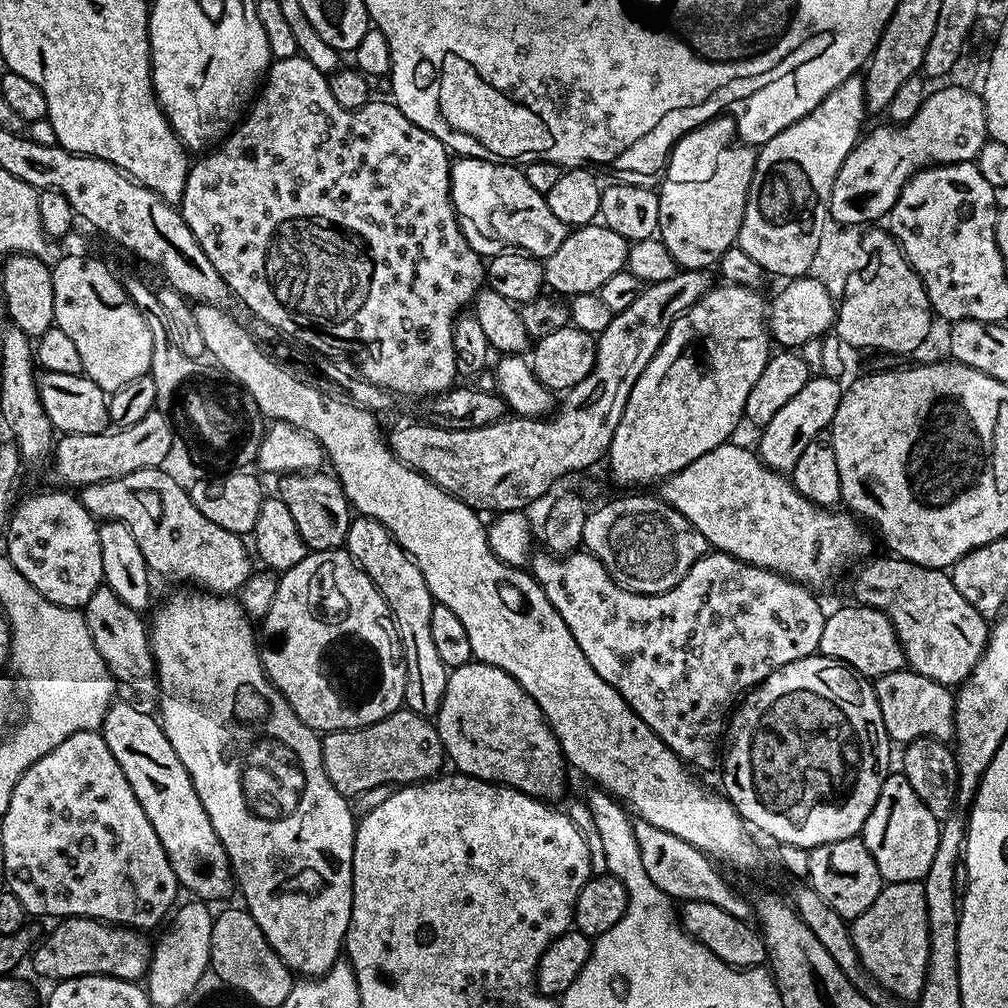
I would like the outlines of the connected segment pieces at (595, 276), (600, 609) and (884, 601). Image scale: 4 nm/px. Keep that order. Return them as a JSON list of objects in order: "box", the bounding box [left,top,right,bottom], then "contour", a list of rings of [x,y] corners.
[{"box":[543,222,629,298],"contour":[[[593,222],[569,231],[566,242],[554,250],[543,261],[544,283],[553,293],[571,298],[587,292],[599,293],[602,282],[607,282],[613,274],[625,271],[628,263],[629,241],[622,234]]]},{"box":[530,550,826,768],"contour":[[[540,550],[540,553],[533,555],[530,560],[530,571],[532,577],[542,586],[542,590],[546,594],[546,598],[550,598],[550,602],[554,606],[554,610],[558,610],[558,614],[562,614],[562,622],[566,622],[566,626],[570,626],[570,634],[574,634],[574,642],[578,642],[578,646],[582,646],[582,654],[586,654],[586,662],[590,662],[590,666],[594,666],[594,670],[598,670],[598,678],[605,680],[610,686],[614,686],[614,690],[618,690],[618,694],[622,694],[622,698],[629,704],[633,710],[638,714],[638,718],[642,718],[642,722],[646,722],[646,726],[650,726],[650,730],[654,730],[654,734],[659,738],[662,743],[674,753],[675,756],[679,756],[684,761],[685,765],[696,768],[712,768],[717,767],[718,764],[718,752],[716,756],[716,747],[720,744],[720,735],[725,735],[726,721],[729,719],[730,713],[733,711],[734,705],[747,693],[749,690],[761,684],[771,672],[778,670],[782,666],[786,666],[790,662],[794,662],[798,658],[806,658],[807,656],[817,655],[820,643],[822,642],[822,626],[826,619],[826,608],[823,608],[818,601],[815,600],[813,593],[809,589],[805,588],[803,584],[796,584],[792,580],[787,580],[784,576],[779,576],[777,572],[771,572],[765,568],[759,568],[753,564],[747,564],[742,562],[738,558],[728,556],[725,552],[717,552],[715,550],[709,551],[708,555],[703,556],[698,562],[694,562],[694,566],[690,566],[690,570],[686,574],[686,578],[682,578],[682,582],[678,582],[678,586],[674,586],[670,590],[665,592],[659,592],[653,596],[647,596],[641,592],[631,592],[629,588],[623,588],[618,582],[614,582],[614,578],[607,572],[602,566],[602,562],[598,558],[594,558],[592,553],[587,550],[577,550],[571,552],[569,556],[557,556],[547,550]]]},{"box":[852,554,989,686],"contour":[[[884,554],[881,560],[871,560],[855,569],[856,577],[852,580],[855,603],[865,608],[877,608],[890,618],[911,671],[945,686],[963,684],[974,666],[978,666],[988,644],[989,621],[958,594],[958,586],[954,586],[947,571],[902,560],[895,554]]]}]

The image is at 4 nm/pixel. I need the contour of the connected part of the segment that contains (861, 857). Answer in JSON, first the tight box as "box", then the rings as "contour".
{"box":[807,836,886,921],"contour":[[[860,836],[842,838],[838,842],[823,844],[811,849],[808,854],[807,883],[822,898],[822,902],[834,910],[846,921],[857,920],[866,910],[870,910],[874,898],[878,898],[886,881],[878,874],[878,862],[866,850]]]}

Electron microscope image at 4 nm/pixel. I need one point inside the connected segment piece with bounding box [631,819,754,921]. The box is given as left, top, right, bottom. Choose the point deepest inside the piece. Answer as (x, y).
(682, 872)

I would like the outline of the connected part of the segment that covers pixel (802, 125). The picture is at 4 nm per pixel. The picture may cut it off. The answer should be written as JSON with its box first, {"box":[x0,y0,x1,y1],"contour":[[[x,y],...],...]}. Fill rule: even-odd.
{"box":[738,74,866,278],"contour":[[[857,74],[846,78],[842,86],[830,90],[830,94],[826,94],[826,98],[822,98],[822,102],[818,102],[818,106],[814,106],[810,114],[798,118],[798,122],[786,126],[786,130],[774,134],[774,138],[759,145],[754,178],[750,182],[742,214],[738,247],[746,250],[746,254],[754,258],[754,262],[758,262],[765,273],[772,275],[773,272],[776,276],[784,276],[783,278],[809,275],[814,262],[814,250],[818,250],[818,242],[822,242],[822,234],[830,220],[828,207],[830,194],[834,190],[834,178],[838,178],[838,170],[846,154],[850,154],[862,135],[864,116],[866,117],[864,78]]]}

